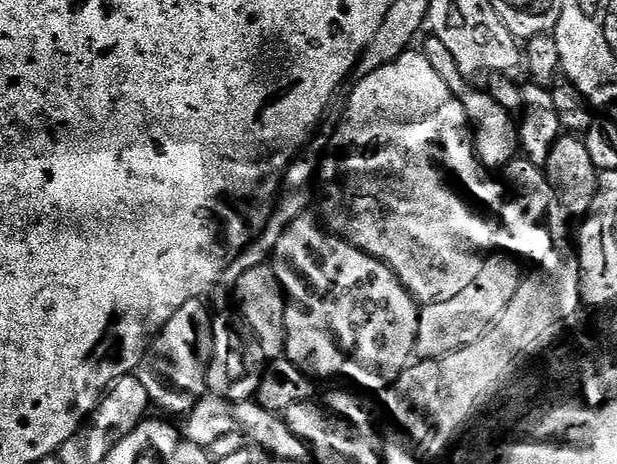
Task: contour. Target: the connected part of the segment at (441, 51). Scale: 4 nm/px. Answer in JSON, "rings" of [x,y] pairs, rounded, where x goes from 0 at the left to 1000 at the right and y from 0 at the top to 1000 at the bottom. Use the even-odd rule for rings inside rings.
{"rings":[[[700,75],[690,80],[689,99],[686,99],[689,125],[705,144],[705,153],[712,153],[712,162],[718,162],[718,170],[731,185],[744,222],[759,244],[767,308],[773,317],[773,338],[788,366],[817,366],[818,358],[841,330],[841,269],[833,246],[812,231],[784,190],[771,192],[767,185],[771,181],[762,168],[754,166],[750,153],[744,149],[744,136],[737,131],[737,119],[724,110],[723,97],[710,80]]]}

